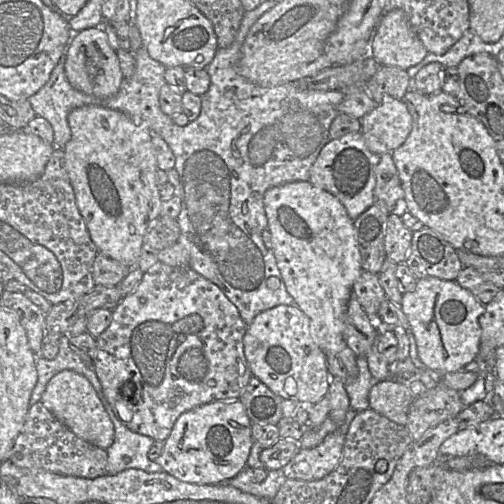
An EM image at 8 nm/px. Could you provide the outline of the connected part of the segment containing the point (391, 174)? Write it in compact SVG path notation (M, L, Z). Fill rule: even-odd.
M391 153L382 154L375 168L374 195L376 201L383 203L391 213L397 201L404 198L404 191Z

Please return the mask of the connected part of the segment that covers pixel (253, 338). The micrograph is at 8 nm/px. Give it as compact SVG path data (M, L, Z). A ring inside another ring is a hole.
M279 305L259 313L247 325L243 344L244 355L252 375L277 396L282 399L316 404L327 395L332 375L327 369L326 354L311 335L309 318L296 305Z

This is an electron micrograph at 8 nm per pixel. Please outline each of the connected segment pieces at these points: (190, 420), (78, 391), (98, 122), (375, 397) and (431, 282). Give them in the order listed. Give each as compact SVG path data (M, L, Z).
M239 399L212 401L182 413L176 420L164 450L155 461L163 471L192 484L227 483L247 466L253 445L252 422Z
M63 370L53 376L42 395L41 402L69 430L88 443L108 449L114 442L114 425L94 387L83 375Z
M87 105L71 110L68 124L71 138L63 148L66 169L90 237L98 253L103 253L128 267L137 267L144 235L149 225L160 217L163 202L160 185L156 180L158 165L152 132L146 126L136 125L124 112L101 105Z
M386 379L376 382L369 391L369 408L398 425L406 425L415 396L405 381Z
M418 279L415 289L402 295L400 308L408 319L425 368L438 373L457 372L477 357L482 334L479 318L485 305L455 280Z

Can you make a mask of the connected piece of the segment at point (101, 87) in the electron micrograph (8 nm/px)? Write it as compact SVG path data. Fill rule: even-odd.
M101 26L73 34L65 51L65 74L75 89L97 98L108 98L119 91L123 80L119 59Z

